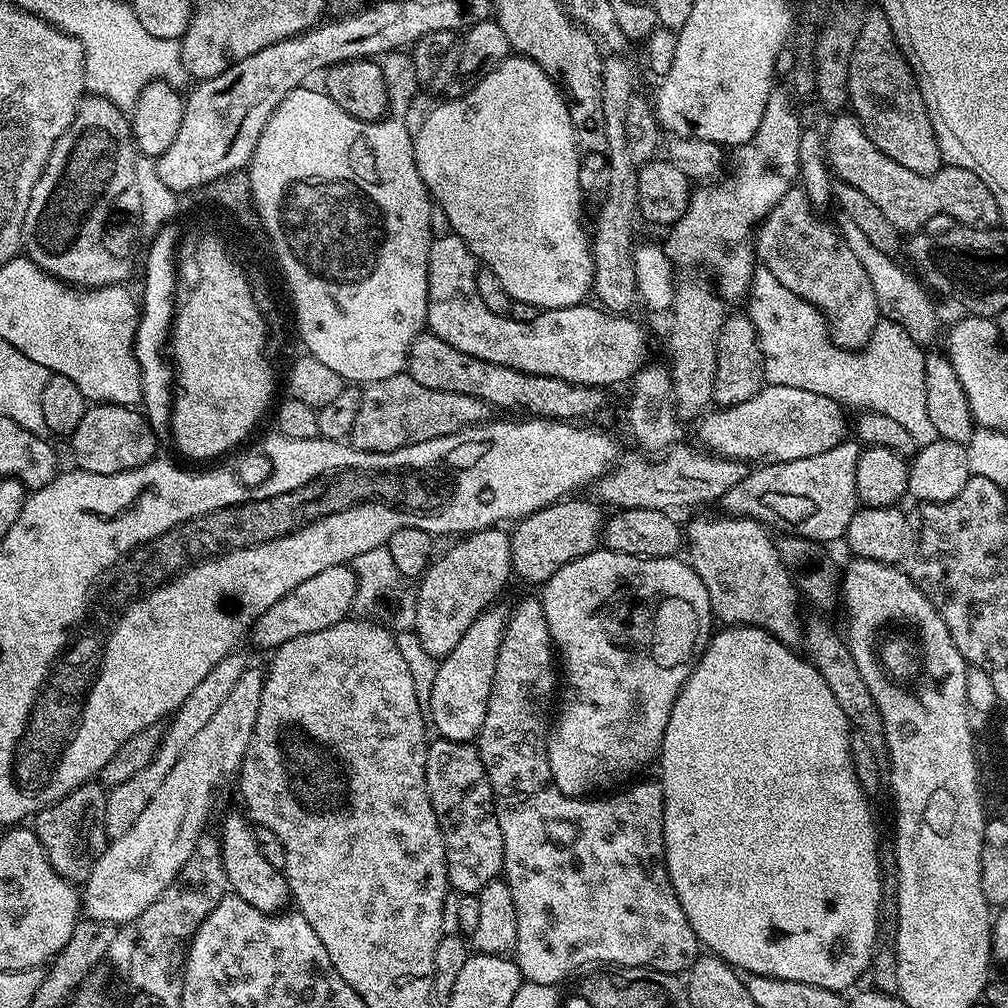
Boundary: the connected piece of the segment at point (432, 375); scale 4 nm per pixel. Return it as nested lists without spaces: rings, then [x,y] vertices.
[[[427,330],[416,337],[408,351],[406,375],[414,378],[421,386],[430,386],[430,390],[446,390],[454,394],[468,394],[478,398],[493,409],[529,408],[536,418],[550,420],[583,421],[583,416],[592,416],[608,404],[608,392],[603,388],[591,388],[562,378],[550,378],[542,374],[526,374],[510,366],[498,366],[494,362],[482,362],[462,350],[454,350],[450,342],[442,342],[434,333]]]

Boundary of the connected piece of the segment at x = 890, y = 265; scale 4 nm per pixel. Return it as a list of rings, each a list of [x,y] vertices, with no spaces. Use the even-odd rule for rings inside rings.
[[[841,213],[837,220],[836,228],[841,235],[841,239],[852,250],[859,263],[866,270],[868,279],[872,282],[879,315],[906,329],[910,338],[919,346],[923,348],[931,347],[930,344],[938,338],[940,322],[936,308],[930,300],[931,295],[927,292],[923,283],[911,271],[906,272],[895,261],[895,257],[873,245],[870,238],[850,218]]]

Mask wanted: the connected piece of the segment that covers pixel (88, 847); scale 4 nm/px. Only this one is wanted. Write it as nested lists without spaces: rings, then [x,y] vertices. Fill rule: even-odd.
[[[99,782],[80,784],[62,799],[47,804],[34,817],[34,831],[38,842],[42,842],[46,850],[46,858],[50,858],[50,866],[54,866],[62,878],[77,886],[90,878],[94,862],[98,862],[110,843],[110,837],[104,829],[107,797],[105,785]]]

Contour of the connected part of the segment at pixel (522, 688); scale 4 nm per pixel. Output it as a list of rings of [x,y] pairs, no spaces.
[[[539,599],[520,600],[516,605],[511,605],[508,621],[506,622],[506,630],[502,634],[502,646],[498,646],[498,662],[494,670],[494,686],[490,686],[490,702],[486,706],[486,722],[482,722],[482,730],[478,737],[478,747],[480,749],[480,757],[482,758],[482,766],[486,766],[486,774],[490,778],[490,786],[492,787],[492,803],[496,806],[496,817],[498,818],[498,826],[502,830],[502,846],[504,847],[504,866],[502,869],[503,879],[507,880],[510,886],[510,894],[514,894],[514,910],[518,914],[518,942],[516,943],[516,951],[514,959],[516,965],[520,967],[521,977],[529,984],[550,984],[560,986],[560,983],[567,978],[571,972],[579,973],[581,970],[587,969],[589,966],[623,966],[626,968],[653,968],[659,972],[671,972],[673,974],[687,973],[695,962],[697,956],[701,955],[702,945],[696,939],[694,930],[690,926],[690,922],[686,918],[686,914],[682,914],[682,906],[678,902],[678,894],[674,894],[674,886],[668,877],[668,867],[664,861],[664,792],[660,789],[659,783],[655,779],[648,780],[645,784],[636,784],[632,782],[627,785],[625,792],[617,791],[610,794],[606,800],[596,800],[600,798],[577,798],[575,796],[567,796],[562,794],[562,790],[558,790],[558,786],[553,784],[548,775],[548,733],[550,731],[550,712],[548,716],[548,707],[552,704],[552,687],[556,684],[556,676],[558,680],[558,672],[552,669],[552,660],[554,664],[554,645],[550,638],[550,630],[546,626],[546,614],[542,610]]]

